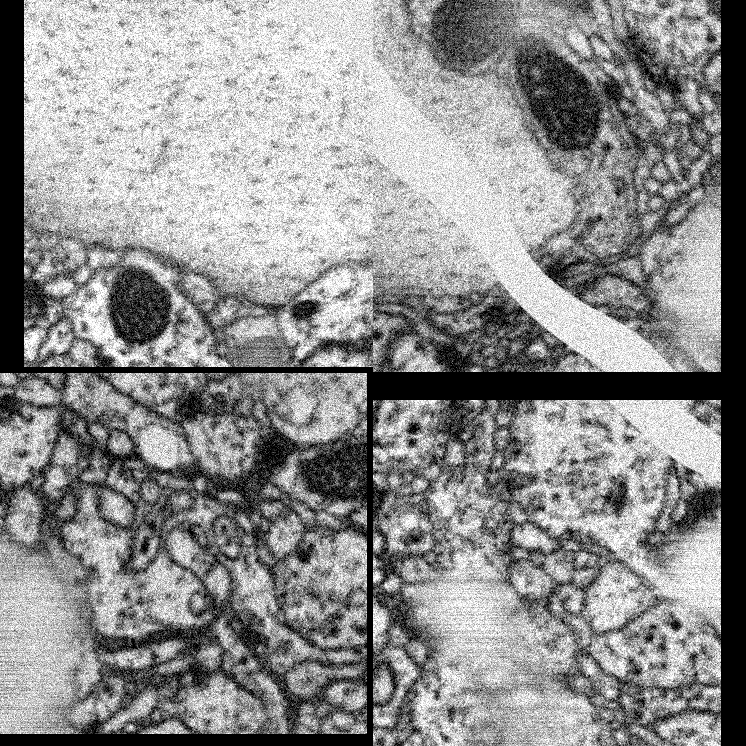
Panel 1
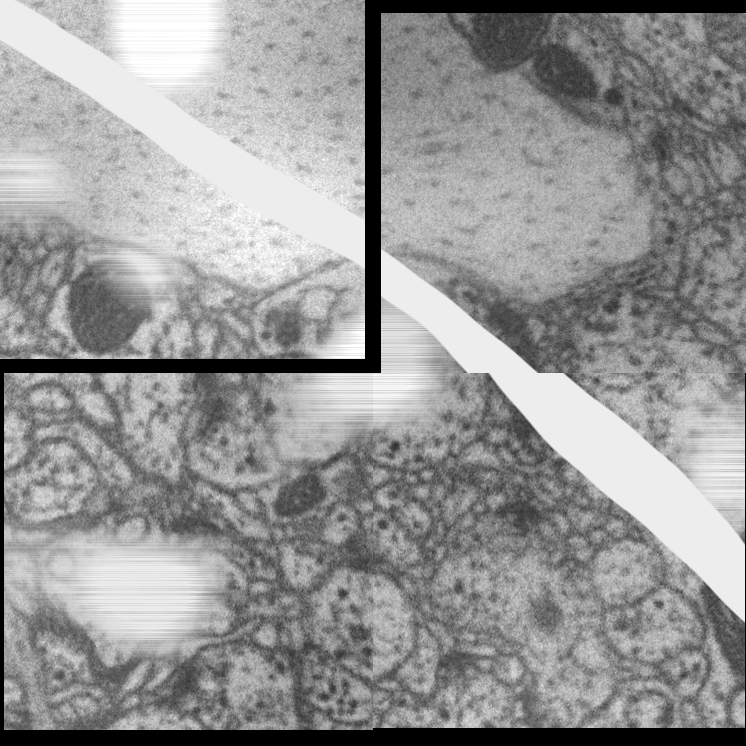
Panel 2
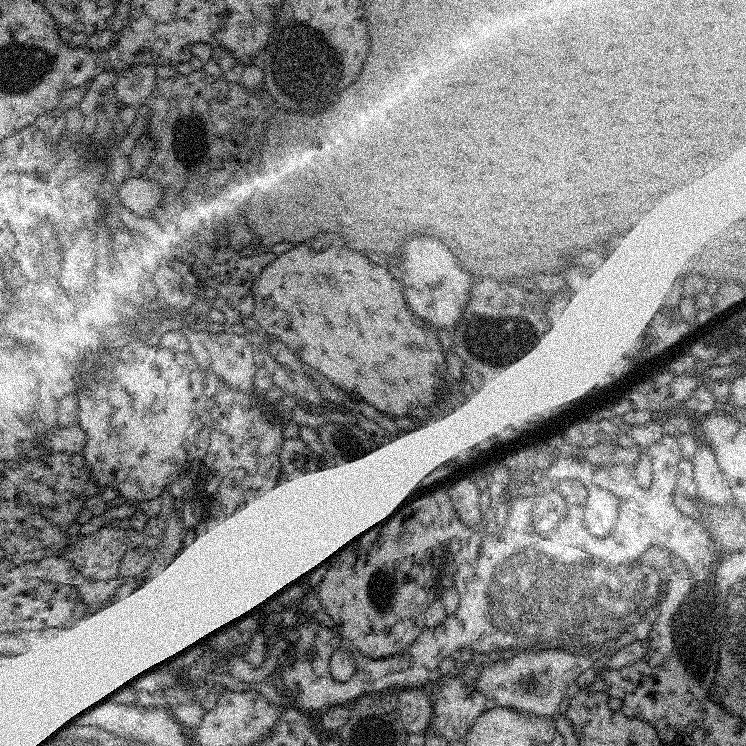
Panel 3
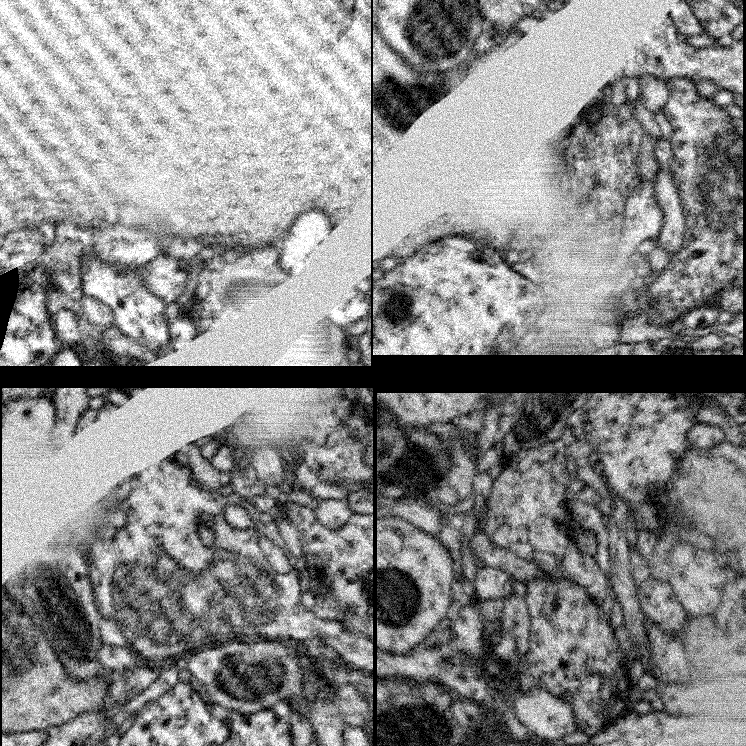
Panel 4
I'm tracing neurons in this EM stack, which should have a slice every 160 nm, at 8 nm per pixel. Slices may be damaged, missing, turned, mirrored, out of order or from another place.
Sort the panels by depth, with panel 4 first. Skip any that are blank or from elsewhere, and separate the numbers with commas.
4, 3, 1, 2

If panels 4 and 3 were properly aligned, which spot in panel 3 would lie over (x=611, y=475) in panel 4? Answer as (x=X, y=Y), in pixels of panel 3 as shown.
(x=171, y=458)

